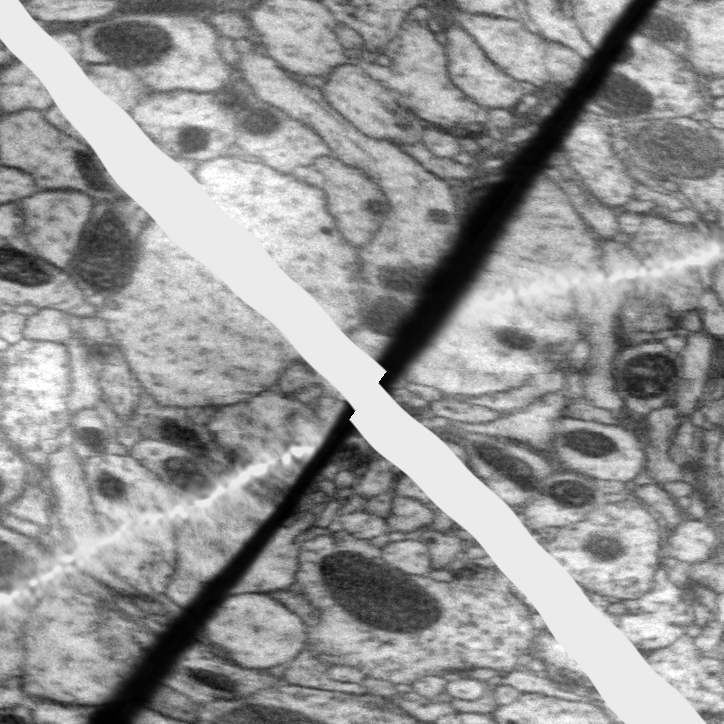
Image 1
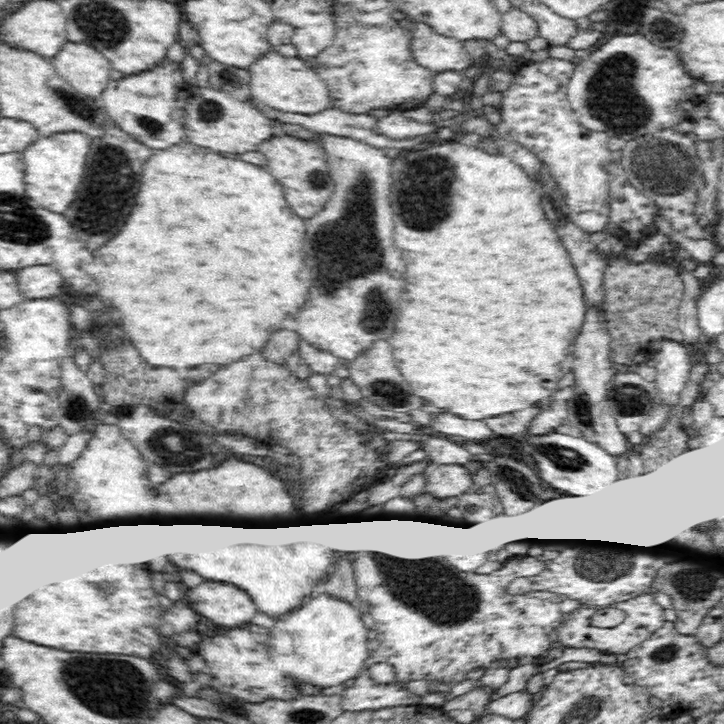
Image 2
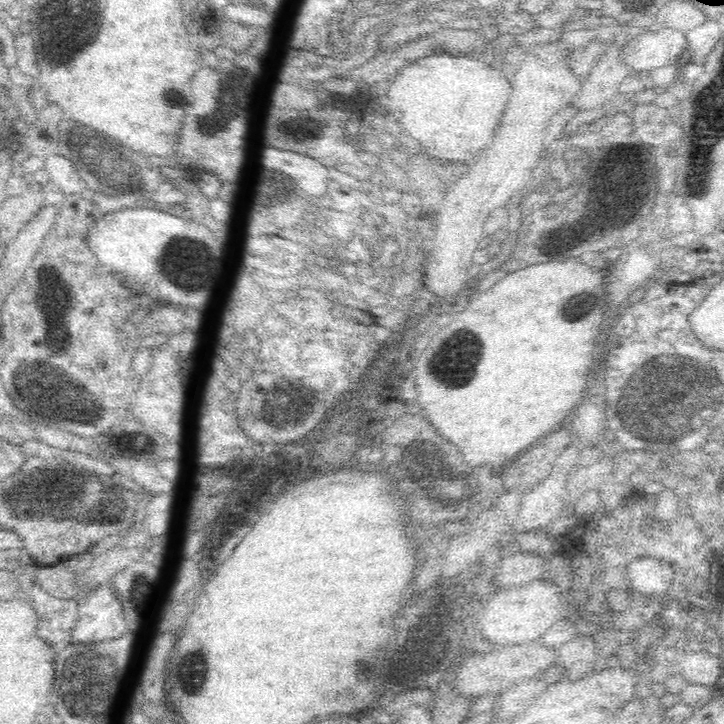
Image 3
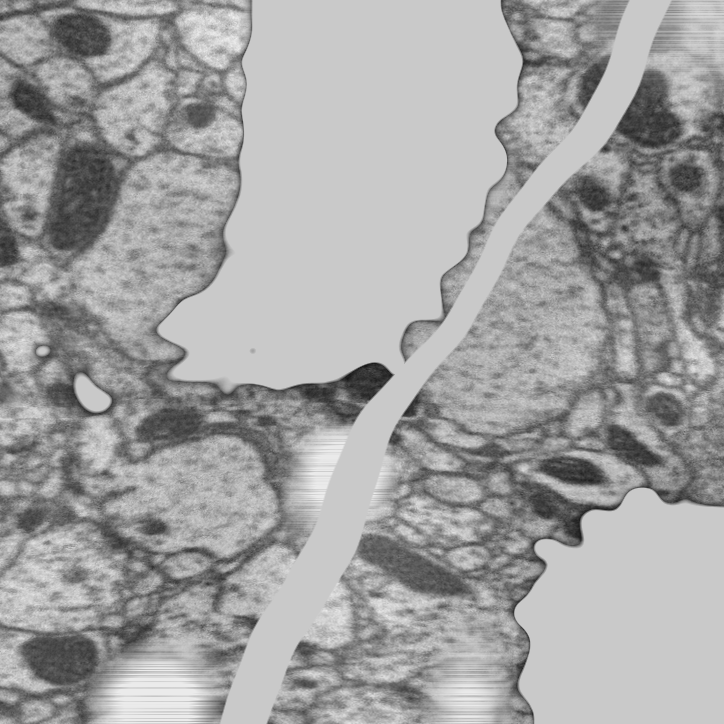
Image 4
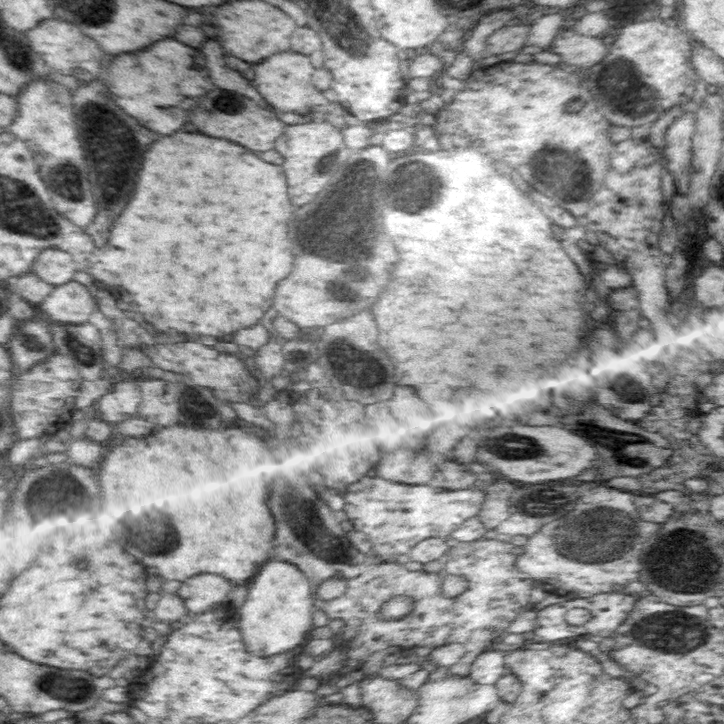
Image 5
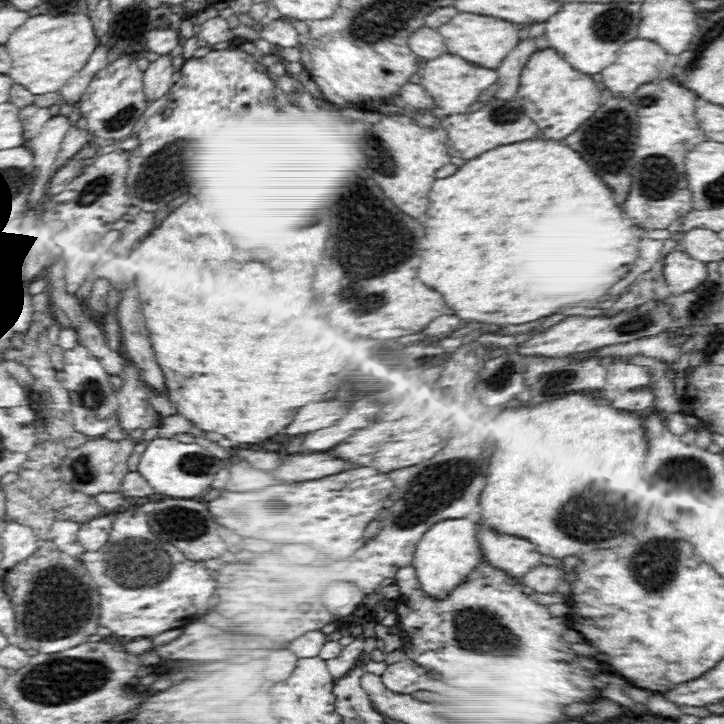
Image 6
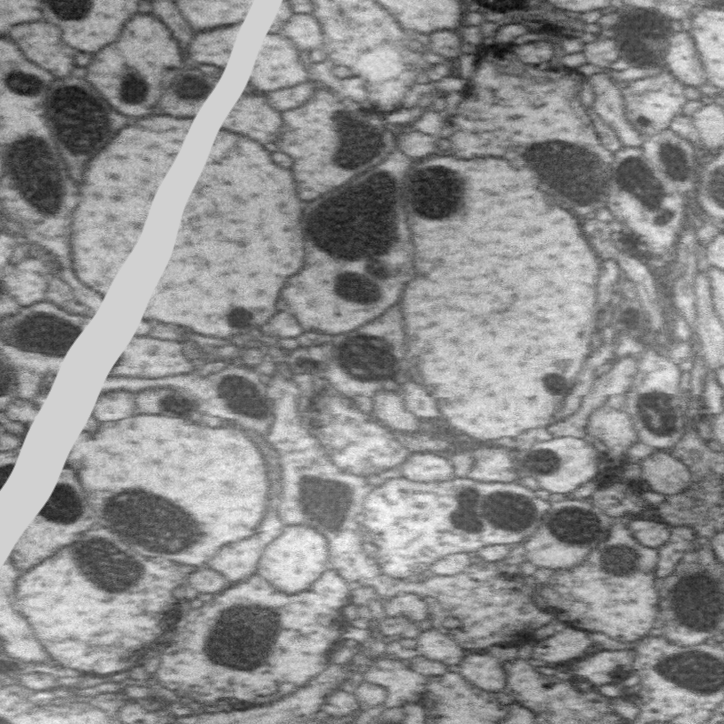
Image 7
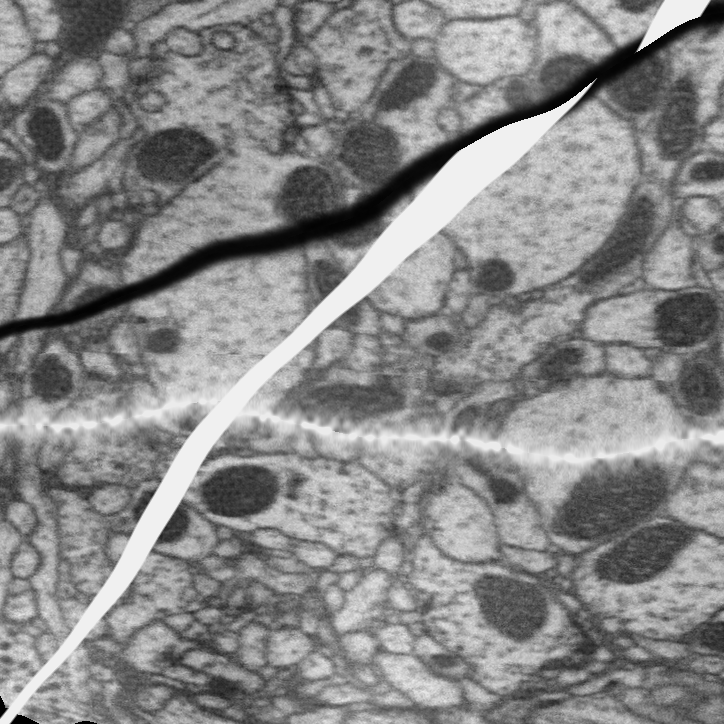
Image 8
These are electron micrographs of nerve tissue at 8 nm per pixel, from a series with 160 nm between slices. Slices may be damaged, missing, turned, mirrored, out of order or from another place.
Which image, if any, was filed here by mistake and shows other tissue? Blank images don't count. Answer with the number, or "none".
3

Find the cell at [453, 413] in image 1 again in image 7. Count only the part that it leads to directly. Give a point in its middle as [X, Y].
[415, 398]

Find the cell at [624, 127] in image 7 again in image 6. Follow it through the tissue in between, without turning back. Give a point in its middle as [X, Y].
[159, 77]

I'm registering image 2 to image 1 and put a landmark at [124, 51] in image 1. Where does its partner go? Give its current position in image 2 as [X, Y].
[100, 41]

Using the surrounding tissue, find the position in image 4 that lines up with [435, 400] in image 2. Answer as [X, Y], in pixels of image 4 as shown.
[446, 413]

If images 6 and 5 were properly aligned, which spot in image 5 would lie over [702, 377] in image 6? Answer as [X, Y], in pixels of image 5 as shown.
[52, 389]

